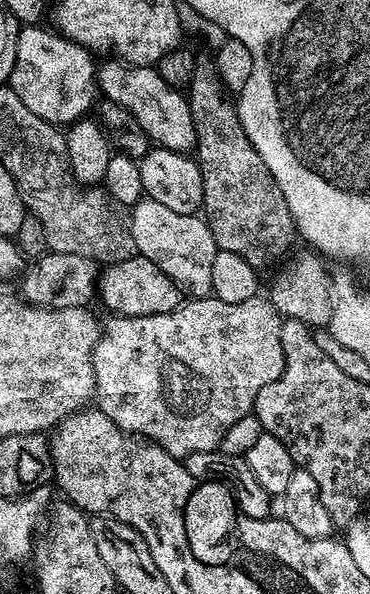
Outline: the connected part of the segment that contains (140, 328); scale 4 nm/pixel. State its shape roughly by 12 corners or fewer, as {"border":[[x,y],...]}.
{"border":[[267,289],[90,308],[89,391],[174,459],[287,372]]}

